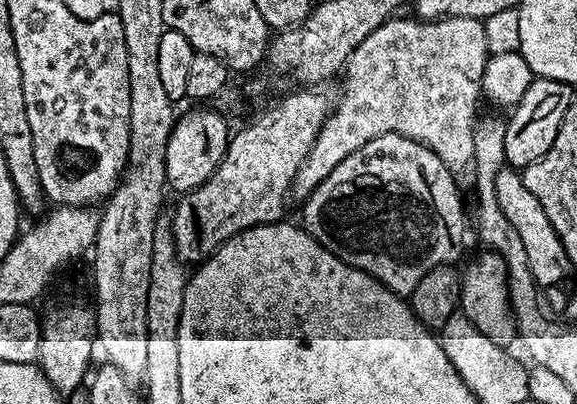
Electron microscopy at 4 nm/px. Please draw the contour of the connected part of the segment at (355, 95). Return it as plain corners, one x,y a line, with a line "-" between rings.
399,16
397,19
391,19
385,21
383,25
380,27
376,27
376,31
372,31
372,35
368,35
368,39
364,39
364,43
360,43
360,47
356,47
356,51
352,51
352,55
348,60
346,60
344,66
344,78
346,77
346,86
342,89
342,98
337,98
336,104
330,110
330,116
326,118
326,121
322,125
322,130
318,132
316,135
316,139
312,143
312,151
308,151
308,155
304,159
304,163
300,167
300,171
296,171
296,179
294,180
294,187
292,190
293,200
298,200
298,203
305,202
306,198
312,195
312,191
316,191
316,187
320,183
324,183
324,179
328,179
328,175
332,175
333,169
336,167
336,163
344,163
344,159
348,159
348,155
352,155
352,151
356,151
360,147
364,147
364,143
368,143
372,139
376,139
380,135
384,135
385,133
399,133
400,135
404,135
408,139
412,139
413,141
418,141
424,147
428,147
435,153
437,157
442,160
444,163
444,167
448,167
448,171
454,174
455,178
462,179
462,176
469,174
474,167
474,122
476,120
476,112
474,113
474,108
477,107
478,101
480,102
480,98
482,97
482,76
484,75
484,67
486,66
486,58
488,56
486,52
486,36
484,35
484,24
477,17
443,17
441,19
413,19
414,21
409,21
408,18

